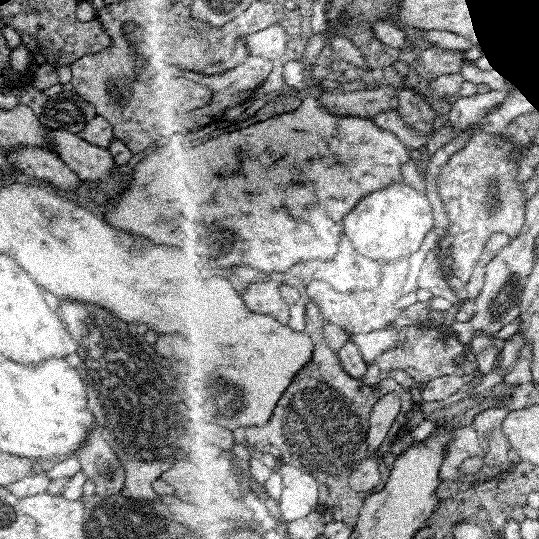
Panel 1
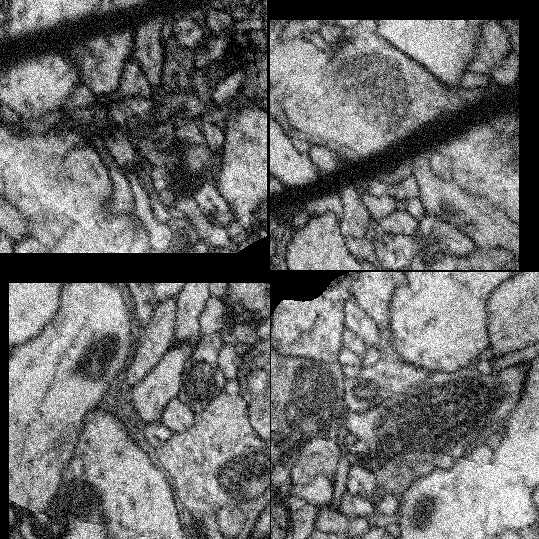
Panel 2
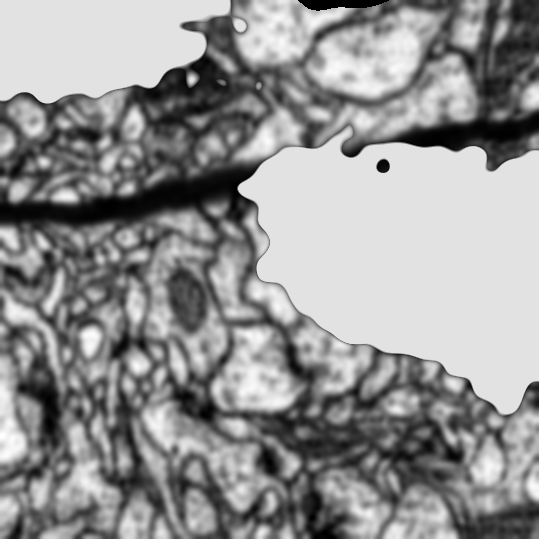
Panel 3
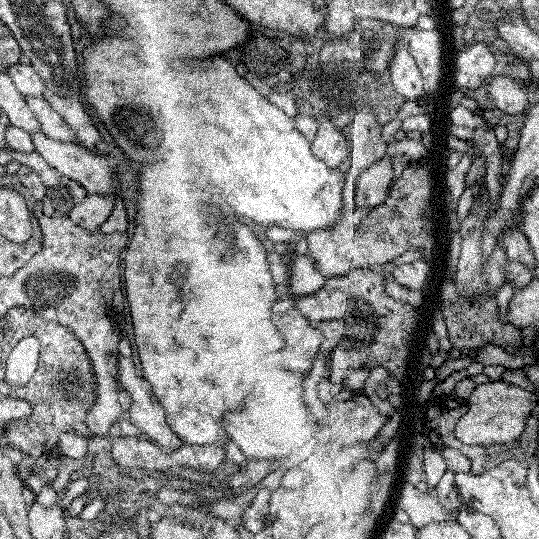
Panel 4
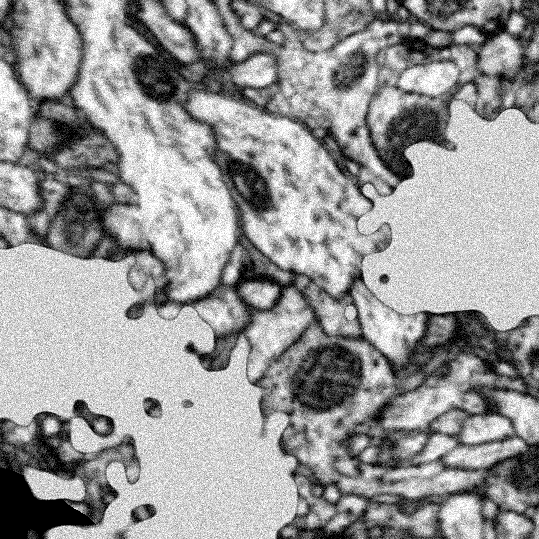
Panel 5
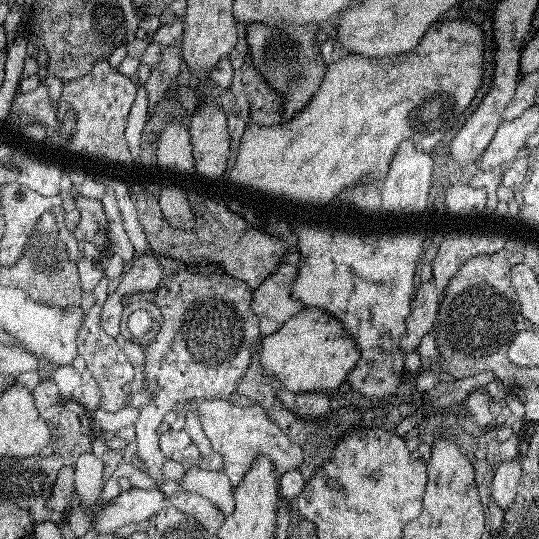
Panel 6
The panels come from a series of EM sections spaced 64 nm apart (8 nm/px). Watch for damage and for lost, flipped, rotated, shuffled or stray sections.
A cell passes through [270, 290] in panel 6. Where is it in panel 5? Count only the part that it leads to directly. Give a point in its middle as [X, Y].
[335, 318]

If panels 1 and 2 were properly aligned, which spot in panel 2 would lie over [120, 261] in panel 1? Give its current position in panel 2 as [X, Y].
[45, 431]

